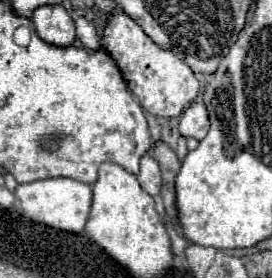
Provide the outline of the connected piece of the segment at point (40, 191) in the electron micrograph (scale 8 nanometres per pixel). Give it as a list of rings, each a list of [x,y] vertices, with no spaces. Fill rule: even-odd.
[[[46,178],[30,184],[18,184],[16,196],[20,200],[20,208],[24,210],[24,214],[34,222],[46,224],[56,230],[74,232],[74,234],[80,234],[86,228],[86,220],[90,216],[90,206],[92,206],[90,184],[72,180],[72,178]]]

